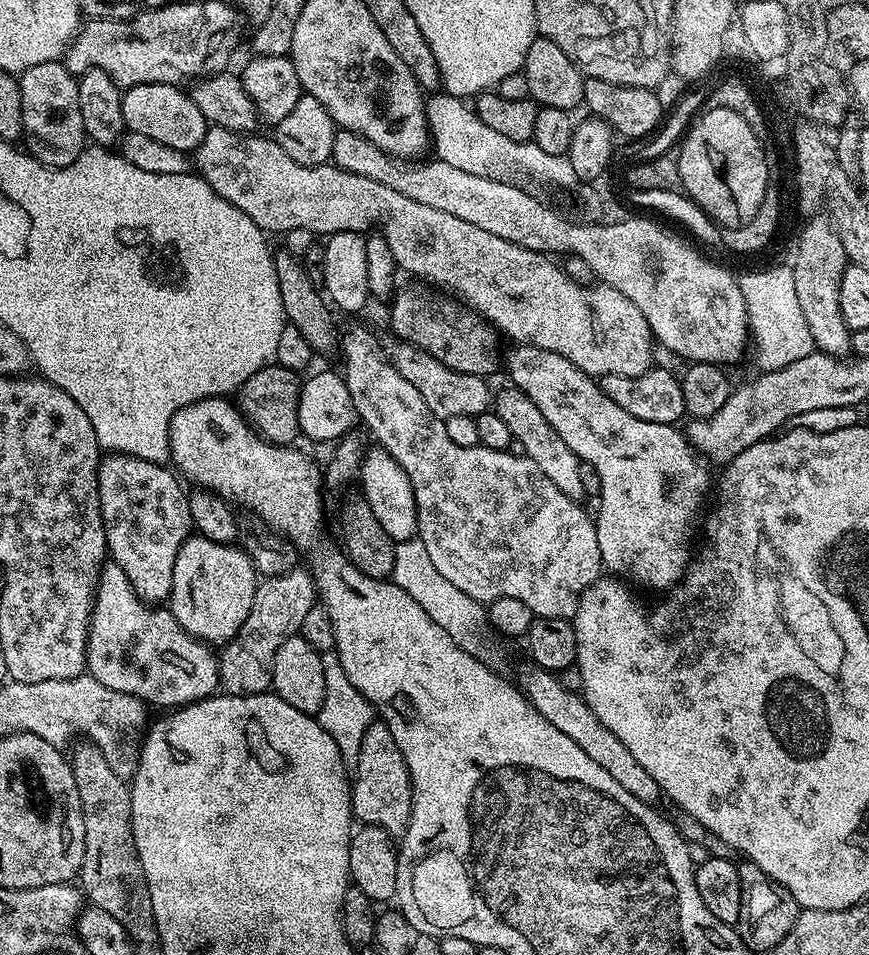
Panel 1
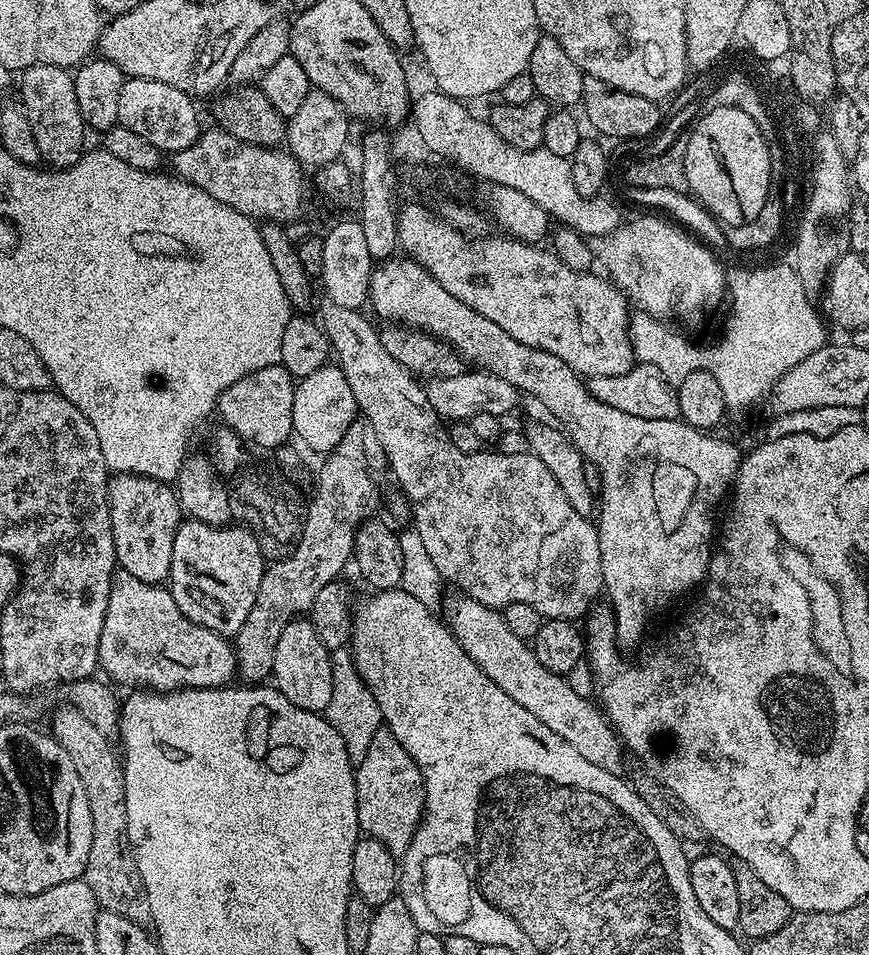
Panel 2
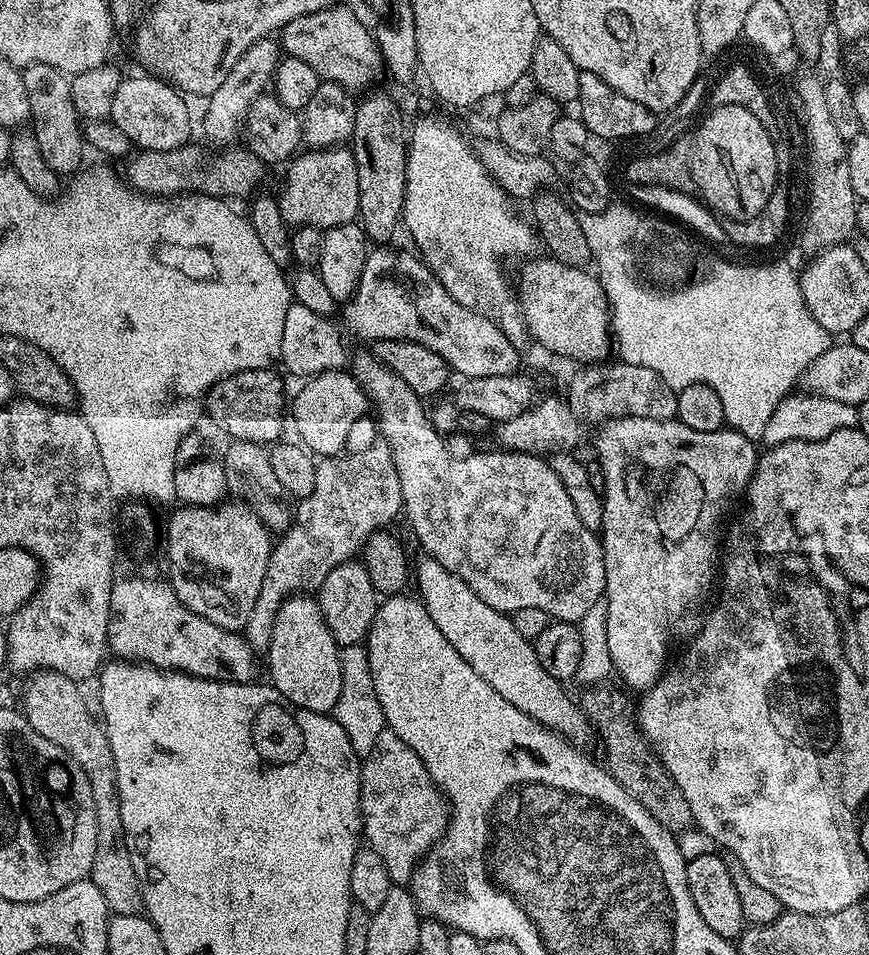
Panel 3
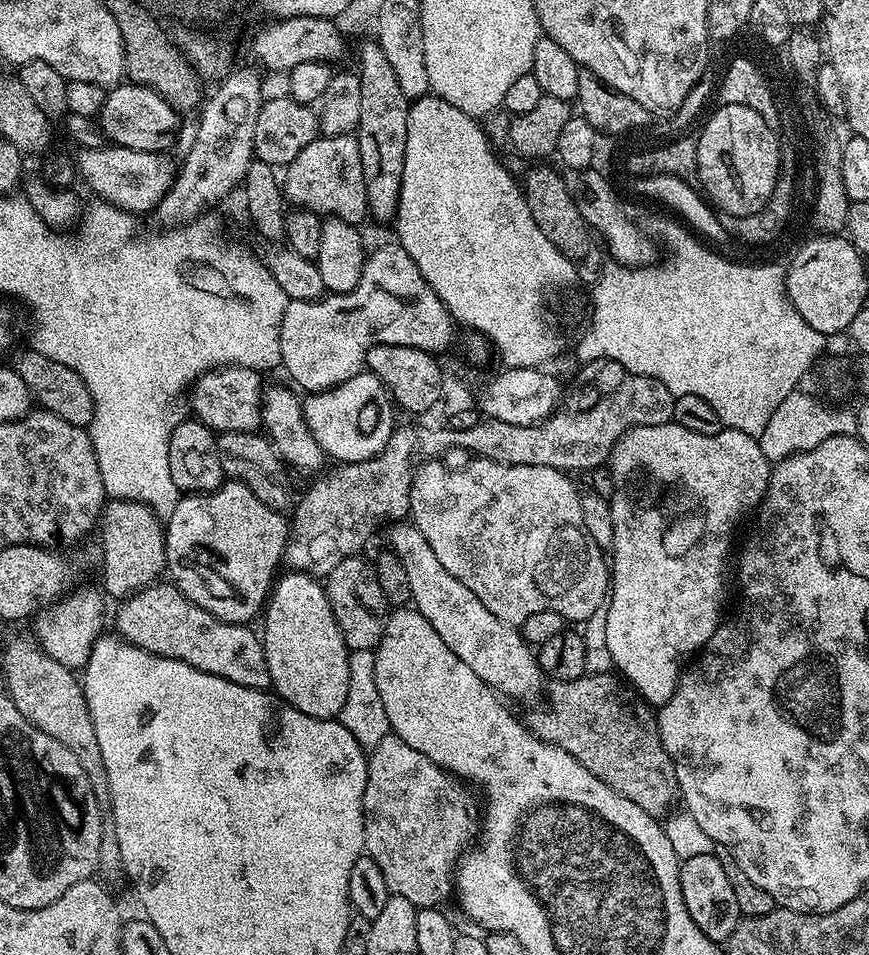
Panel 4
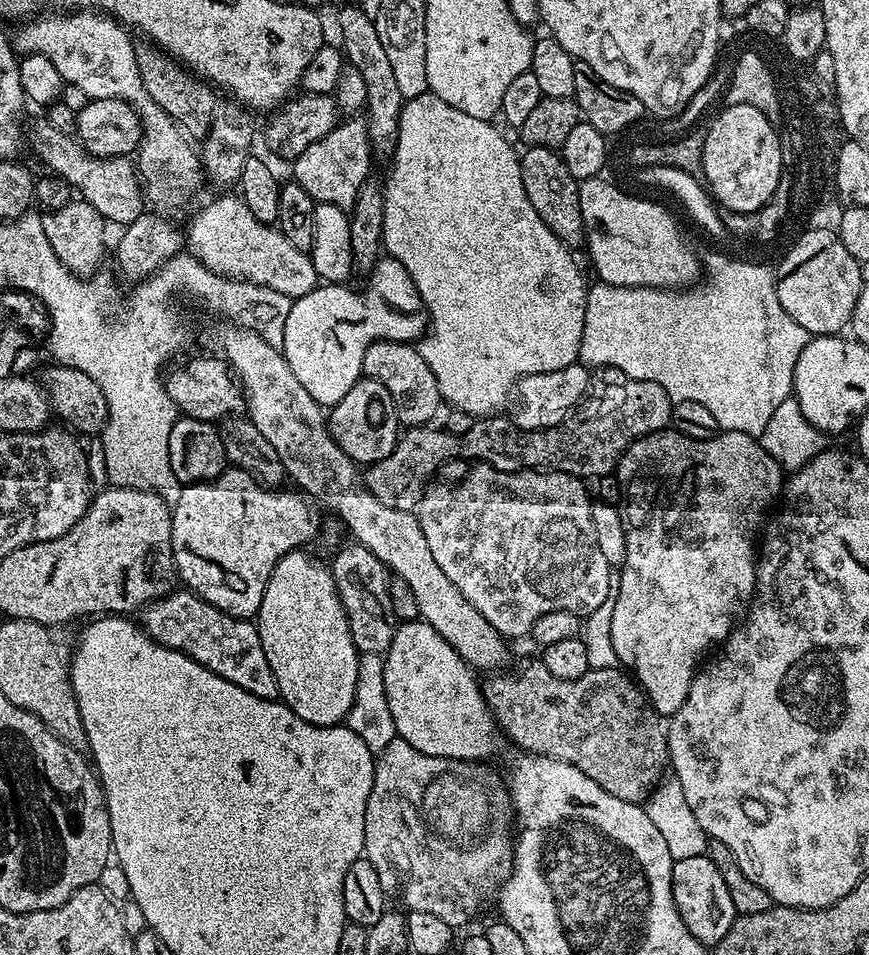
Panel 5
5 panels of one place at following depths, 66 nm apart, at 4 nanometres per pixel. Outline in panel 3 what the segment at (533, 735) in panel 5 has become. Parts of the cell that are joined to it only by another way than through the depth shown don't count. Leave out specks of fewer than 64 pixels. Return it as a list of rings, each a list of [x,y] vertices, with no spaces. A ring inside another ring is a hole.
[[[592,686],[587,689],[578,703],[588,717],[589,725],[600,735],[600,744],[604,747],[603,767],[621,784],[639,804],[646,806],[650,814],[668,832],[679,834],[693,827],[690,806],[686,798],[682,798],[682,790],[670,778],[670,774],[662,766],[655,750],[648,745],[648,739],[640,733],[640,725],[636,723],[634,704],[627,700],[616,688]]]

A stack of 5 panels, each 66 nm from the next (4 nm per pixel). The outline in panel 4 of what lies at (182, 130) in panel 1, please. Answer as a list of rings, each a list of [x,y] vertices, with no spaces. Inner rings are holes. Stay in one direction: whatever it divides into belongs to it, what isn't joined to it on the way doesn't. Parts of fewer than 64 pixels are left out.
[[[121,82],[107,89],[98,113],[98,128],[103,139],[115,147],[143,152],[164,152],[172,144],[176,120],[178,114],[170,106],[170,102],[162,98],[162,94],[141,84]]]

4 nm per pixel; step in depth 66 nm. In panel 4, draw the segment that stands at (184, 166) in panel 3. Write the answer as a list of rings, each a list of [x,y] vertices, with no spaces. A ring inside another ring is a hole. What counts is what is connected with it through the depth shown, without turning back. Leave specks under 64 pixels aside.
[[[101,146],[81,148],[75,154],[77,156],[74,168],[78,176],[100,195],[97,197],[103,203],[112,204],[124,212],[151,213],[160,205],[165,194],[172,191],[172,183],[176,181],[177,165],[172,165],[171,158],[164,152],[143,152],[129,148]]]

